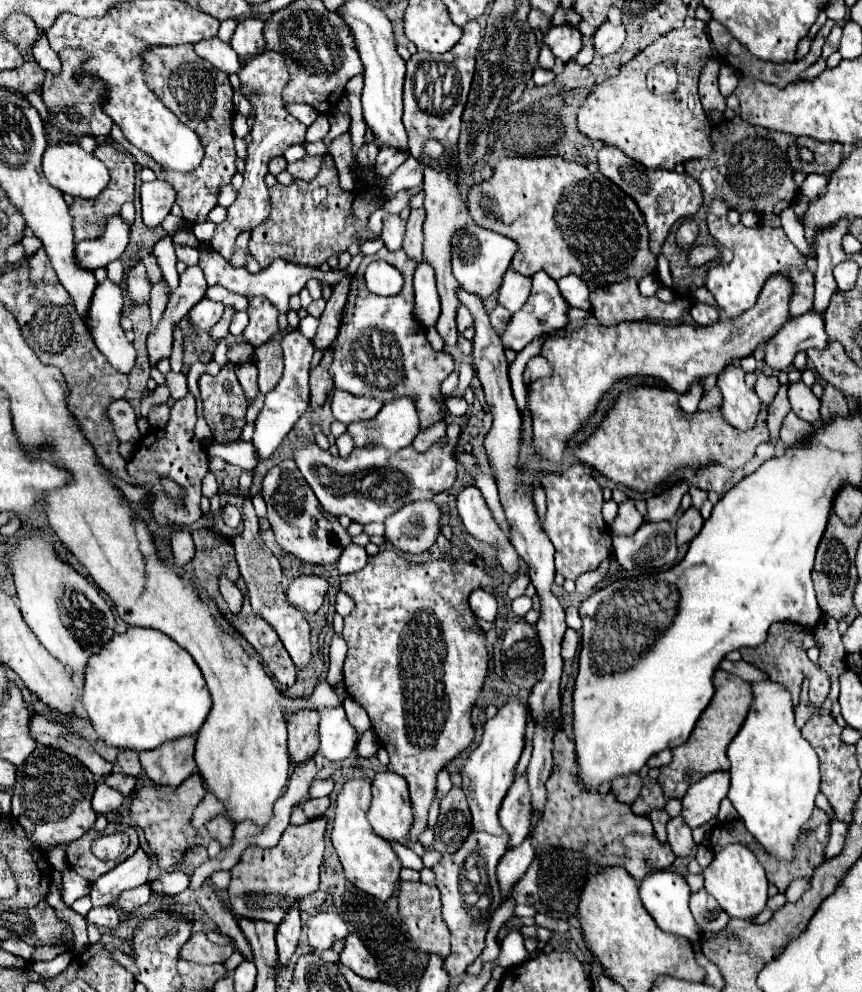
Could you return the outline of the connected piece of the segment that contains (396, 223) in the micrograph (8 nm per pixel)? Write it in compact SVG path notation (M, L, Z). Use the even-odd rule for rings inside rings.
M392 214L388 220L384 220L384 228L382 228L382 236L380 238L384 240L388 250L396 252L396 250L402 248L404 228L406 228L406 222L398 214Z

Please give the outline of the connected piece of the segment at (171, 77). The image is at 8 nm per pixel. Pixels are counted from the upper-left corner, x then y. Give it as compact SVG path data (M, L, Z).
M174 44L174 46L150 46L146 52L142 52L142 70L146 76L146 86L160 98L160 102L178 116L180 122L184 122L188 128L192 128L204 146L204 160L202 166L198 166L192 172L174 172L174 170L162 170L160 164L146 158L140 162L140 156L136 152L130 152L136 162L142 168L150 168L158 178L164 178L170 182L170 186L176 190L176 204L184 212L184 220L190 224L206 222L208 212L216 206L218 186L228 184L230 178L236 174L236 150L234 150L234 132L232 132L232 116L234 116L234 104L232 104L232 86L228 80L228 74L222 70L216 70L208 60L200 58L194 52L192 44Z

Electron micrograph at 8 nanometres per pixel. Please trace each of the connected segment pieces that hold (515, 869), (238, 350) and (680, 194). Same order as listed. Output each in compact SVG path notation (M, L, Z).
M528 836L520 846L508 850L506 856L500 860L498 882L500 882L500 888L502 888L502 898L506 898L508 892L516 886L520 876L530 866L532 858L534 858L534 850L532 850L532 842L530 842L530 836Z
M236 343L229 347L228 358L234 364L243 363L252 359L254 347L248 343Z
M604 146L598 152L598 166L600 172L606 178L610 178L616 186L620 186L640 208L650 232L650 252L654 256L660 254L670 228L682 218L692 218L702 206L702 188L688 174L678 174L674 170L662 170L662 168L646 168L614 146Z

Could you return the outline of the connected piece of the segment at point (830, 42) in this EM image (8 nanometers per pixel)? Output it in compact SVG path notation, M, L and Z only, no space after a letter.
M836 24L836 26L832 28L832 32L830 32L830 36L826 38L826 44L824 44L824 50L822 50L822 56L824 56L824 58L828 58L832 52L838 50L838 46L840 46L840 36L842 36L842 28Z

